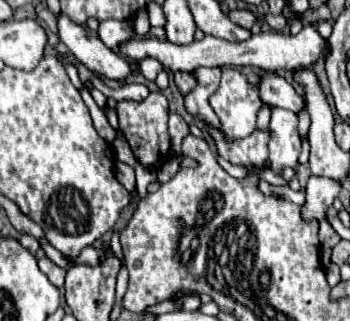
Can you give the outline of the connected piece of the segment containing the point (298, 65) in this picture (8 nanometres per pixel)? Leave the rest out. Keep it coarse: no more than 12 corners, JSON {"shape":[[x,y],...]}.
{"shape":[[312,25],[242,43],[132,37],[114,51],[164,71],[226,65],[298,71],[328,53]]}

